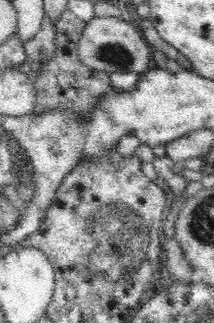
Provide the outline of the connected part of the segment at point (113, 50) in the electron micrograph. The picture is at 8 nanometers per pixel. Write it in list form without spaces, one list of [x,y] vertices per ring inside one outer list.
[[[95,16],[91,21],[86,22],[85,29],[82,31],[78,55],[80,61],[93,71],[141,75],[150,71],[149,63],[153,57],[153,49],[147,40],[143,40],[142,34],[130,21],[117,17]]]

